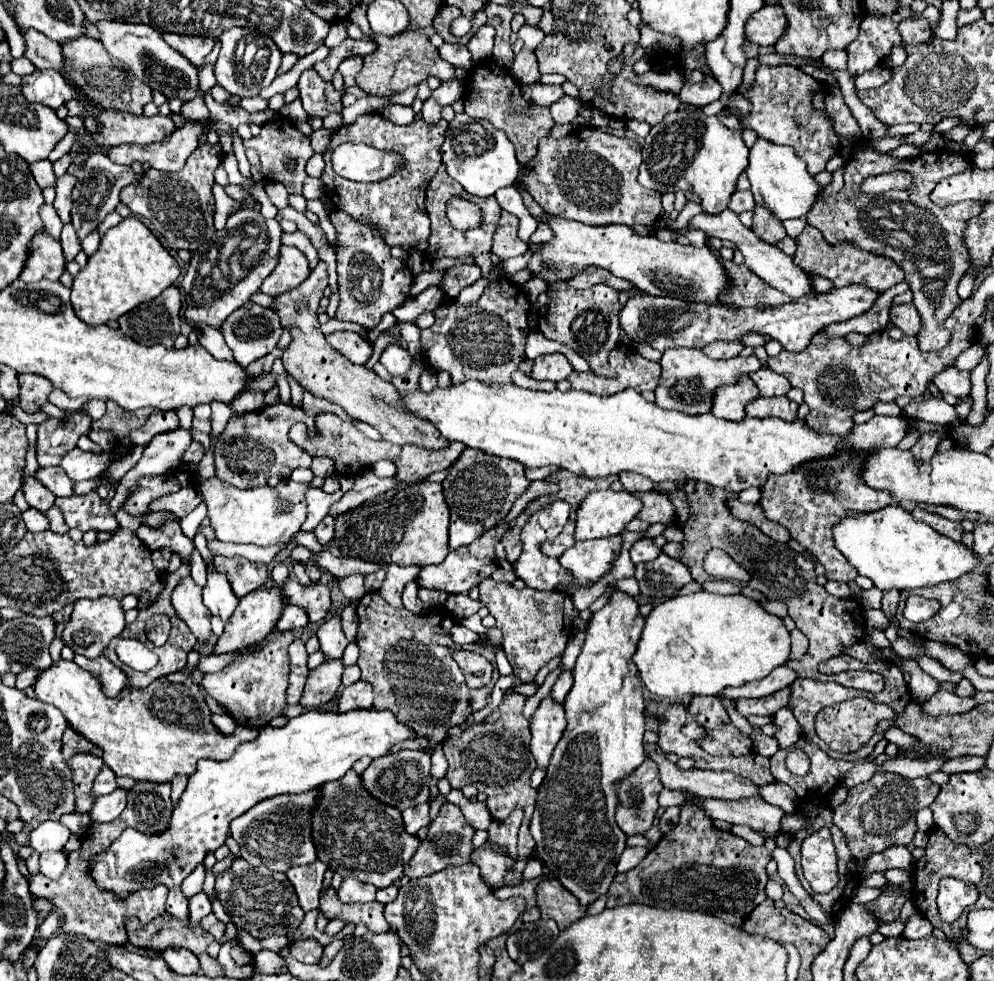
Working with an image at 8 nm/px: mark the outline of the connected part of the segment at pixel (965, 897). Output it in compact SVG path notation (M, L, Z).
M942 882L940 892L942 898L946 900L938 900L938 912L940 912L940 920L946 924L956 922L964 912L964 908L972 906L978 900L978 890L972 884L948 886L948 882Z

